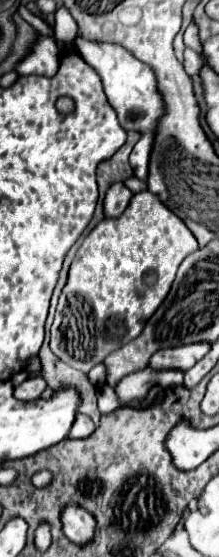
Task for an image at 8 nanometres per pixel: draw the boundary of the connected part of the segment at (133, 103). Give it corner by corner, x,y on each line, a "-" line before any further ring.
77,36
73,40
73,46
79,52
79,56
89,66
93,66
97,70
97,74
101,76
103,90
107,94
109,104
117,112
117,120
119,120
121,128
135,130
135,132
141,134
139,142
133,146
133,152
129,156
129,164
133,168
133,174
139,180
145,180
147,174
149,174
149,154
151,154
151,146
153,146
153,140
155,140
157,122
165,112
165,102
163,102
163,96
157,90
155,72
151,70
151,66
143,64
127,48
123,48
115,42
91,42
91,40
85,40
85,38

